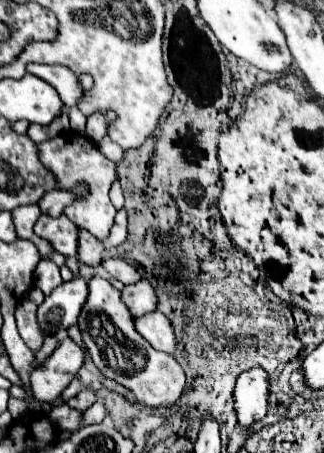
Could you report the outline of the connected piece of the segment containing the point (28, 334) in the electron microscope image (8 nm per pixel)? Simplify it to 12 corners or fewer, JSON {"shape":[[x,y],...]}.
{"shape":[[24,298],[16,308],[22,340],[36,352],[44,334],[36,322],[36,304]]}

